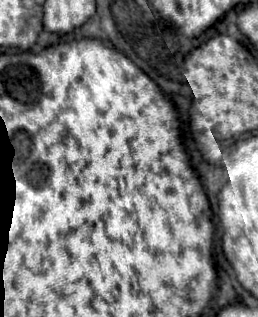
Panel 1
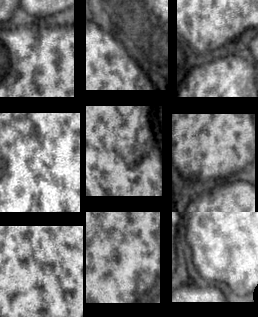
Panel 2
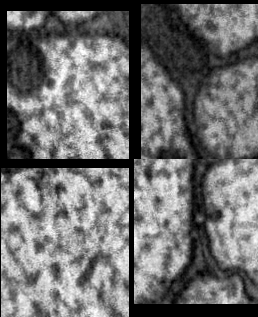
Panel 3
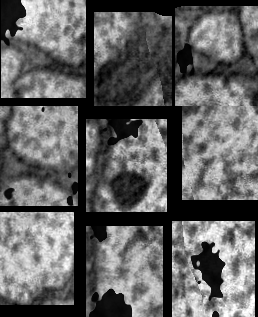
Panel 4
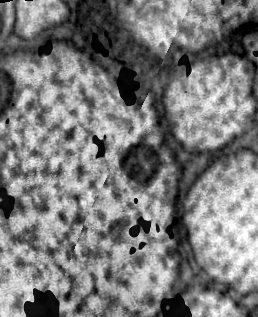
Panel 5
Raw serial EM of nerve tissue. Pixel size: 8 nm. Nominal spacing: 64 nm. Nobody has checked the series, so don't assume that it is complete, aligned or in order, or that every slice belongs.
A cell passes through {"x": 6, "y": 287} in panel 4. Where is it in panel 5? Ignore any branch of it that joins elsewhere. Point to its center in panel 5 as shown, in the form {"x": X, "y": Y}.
{"x": 236, "y": 217}

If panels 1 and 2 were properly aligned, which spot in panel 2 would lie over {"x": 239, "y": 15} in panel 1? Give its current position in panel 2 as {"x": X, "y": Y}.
{"x": 249, "y": 40}

